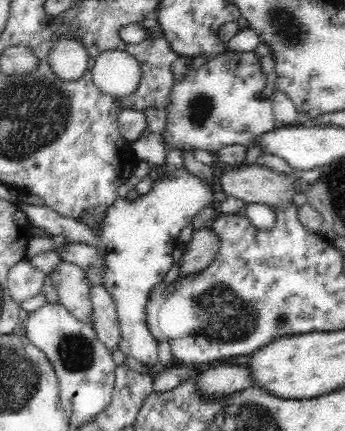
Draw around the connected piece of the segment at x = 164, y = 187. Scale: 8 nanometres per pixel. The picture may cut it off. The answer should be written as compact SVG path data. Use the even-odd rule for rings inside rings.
M176 171L176 175L162 176L147 194L143 196L139 195L133 201L124 198L114 200L112 205L107 207L100 227L100 233L96 235L93 235L90 228L85 227L82 223L76 221L76 219L63 217L48 207L36 207L36 205L23 202L19 206L21 211L26 215L30 225L45 229L45 233L48 233L50 236L62 235L70 243L93 245L98 250L98 253L104 257L106 273L103 285L105 285L108 293L111 293L113 297L115 307L117 308L118 325L120 326L120 341L117 347L119 347L125 356L130 356L154 368L157 368L159 363L158 341L152 337L148 326L146 326L146 310L144 310L144 307L148 303L148 293L150 293L150 289L154 285L162 282L166 273L170 271L170 267L174 263L172 253L174 253L174 250L180 244L178 241L180 232L184 227L192 224L194 217L202 209L206 209L206 207L218 209L222 199L222 193L220 193L221 197L219 199L214 197L214 191L210 189L210 185L206 183L205 178L194 175L194 181L172 181L178 175L184 177L184 171Z

